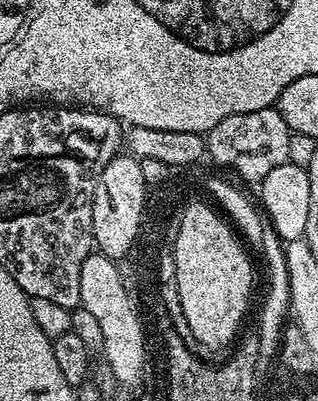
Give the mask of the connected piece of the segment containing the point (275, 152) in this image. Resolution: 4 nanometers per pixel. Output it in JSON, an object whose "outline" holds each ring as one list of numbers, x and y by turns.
{"outline":[[269,108,258,112,242,112,234,116,226,116,206,134,206,154,220,166,233,170,244,182,258,184,270,171,288,161,290,138,292,131,288,129,286,120,282,120,279,110]]}

